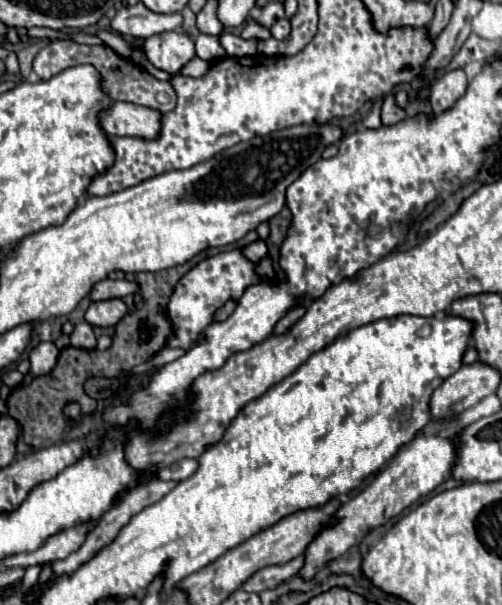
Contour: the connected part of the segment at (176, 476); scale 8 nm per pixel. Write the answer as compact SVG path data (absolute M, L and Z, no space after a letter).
M182 459L182 461L178 461L178 463L174 463L174 465L158 471L158 477L160 477L160 479L182 481L182 479L190 477L190 475L196 471L196 467L198 467L196 459Z

